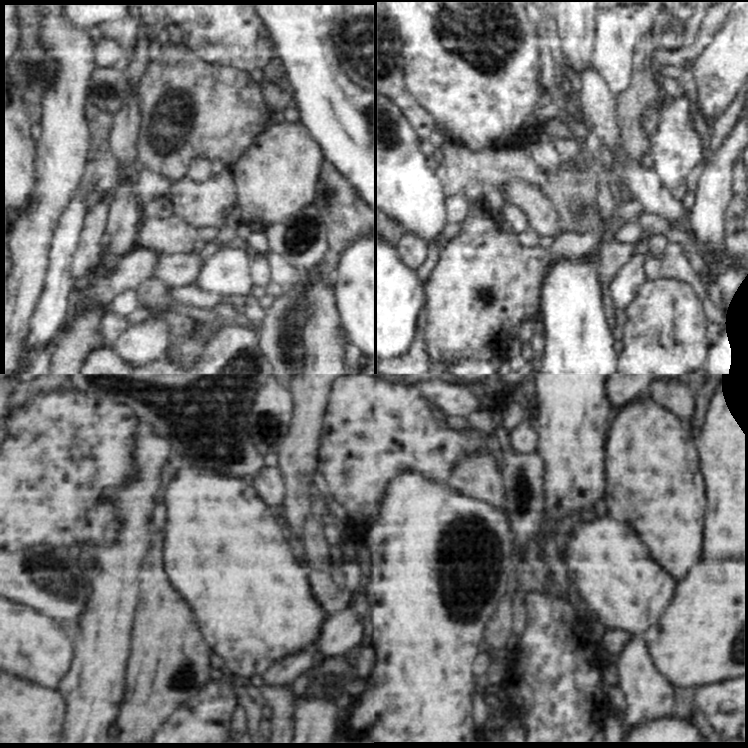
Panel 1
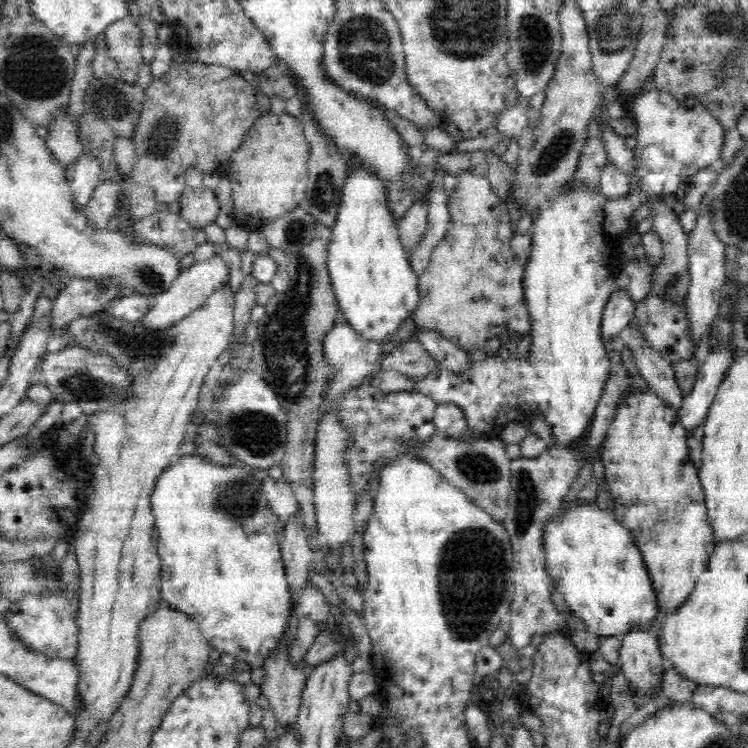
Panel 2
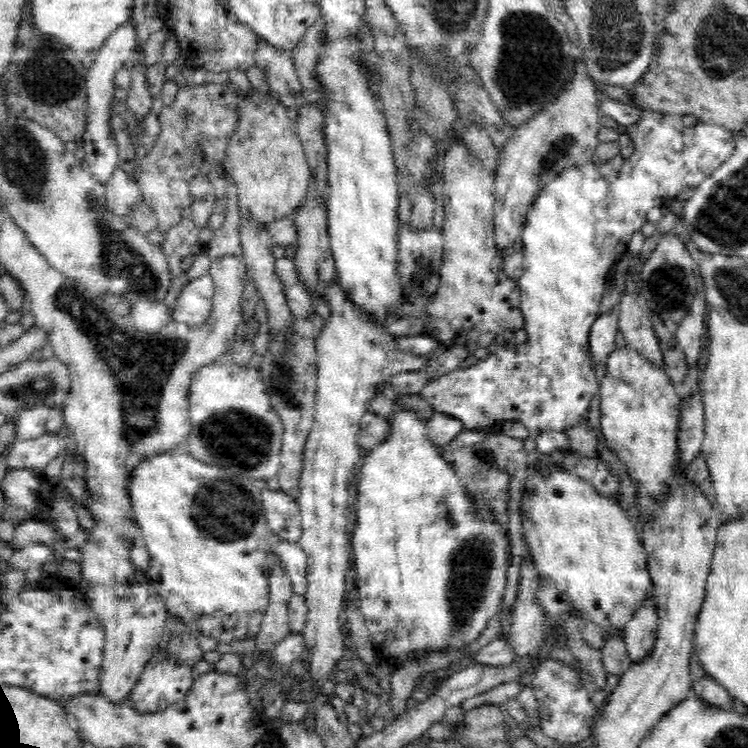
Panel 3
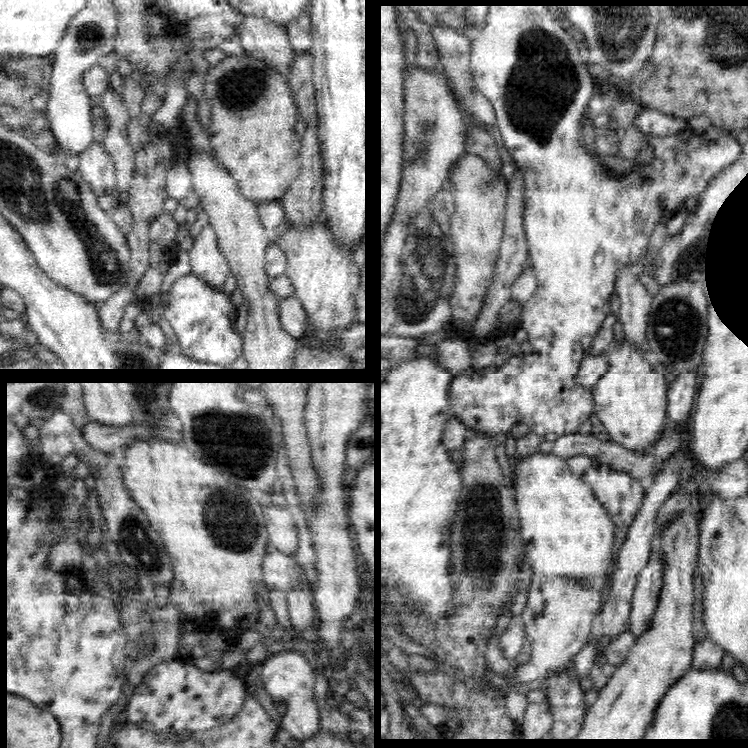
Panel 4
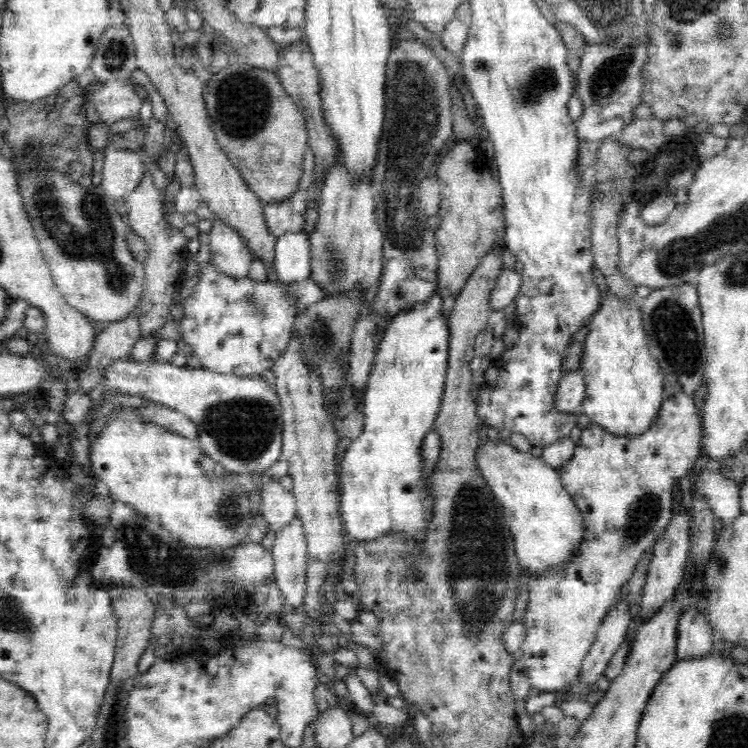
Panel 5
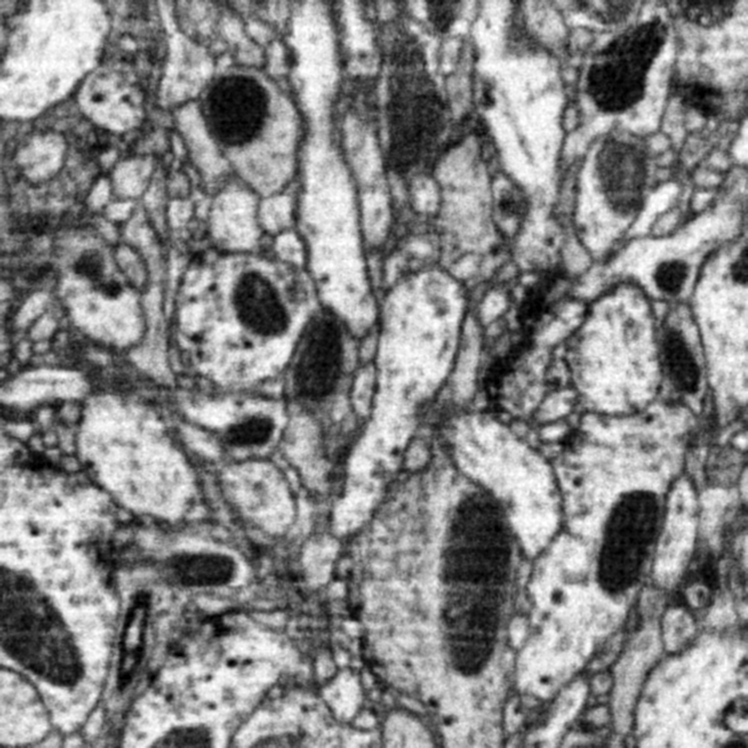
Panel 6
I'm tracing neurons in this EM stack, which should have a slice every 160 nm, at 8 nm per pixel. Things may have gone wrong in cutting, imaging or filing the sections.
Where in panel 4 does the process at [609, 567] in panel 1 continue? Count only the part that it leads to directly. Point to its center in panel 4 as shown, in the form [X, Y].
[565, 530]

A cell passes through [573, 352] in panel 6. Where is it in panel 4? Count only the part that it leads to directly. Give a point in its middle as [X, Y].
[631, 397]

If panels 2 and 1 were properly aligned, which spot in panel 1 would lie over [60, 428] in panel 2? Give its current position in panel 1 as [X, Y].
[59, 422]

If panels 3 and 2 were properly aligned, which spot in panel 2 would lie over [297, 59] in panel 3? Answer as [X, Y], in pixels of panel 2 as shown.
[305, 58]

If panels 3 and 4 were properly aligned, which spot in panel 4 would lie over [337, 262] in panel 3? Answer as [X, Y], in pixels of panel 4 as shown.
[321, 251]

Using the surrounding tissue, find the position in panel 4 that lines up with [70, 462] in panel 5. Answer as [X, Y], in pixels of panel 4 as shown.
[81, 465]

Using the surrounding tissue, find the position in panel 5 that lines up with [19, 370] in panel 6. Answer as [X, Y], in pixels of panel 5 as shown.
[26, 360]

